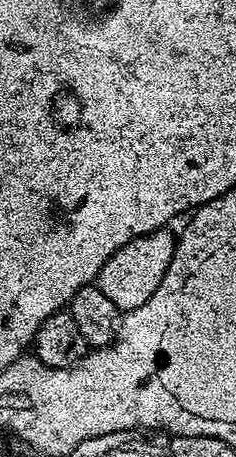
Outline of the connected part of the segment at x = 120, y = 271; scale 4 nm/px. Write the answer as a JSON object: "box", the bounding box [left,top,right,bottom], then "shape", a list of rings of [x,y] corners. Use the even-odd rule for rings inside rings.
{"box":[96,229,176,312],"shape":[[[169,229],[154,230],[151,234],[141,234],[128,244],[124,244],[117,252],[107,260],[104,268],[97,276],[96,285],[98,289],[116,304],[120,312],[135,310],[144,304],[160,288],[164,280],[164,272],[168,272],[168,264],[172,264],[174,247],[176,245],[175,235],[170,235]]]}

